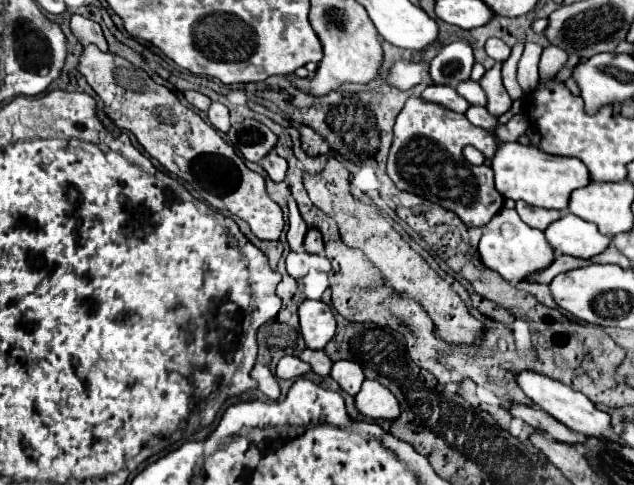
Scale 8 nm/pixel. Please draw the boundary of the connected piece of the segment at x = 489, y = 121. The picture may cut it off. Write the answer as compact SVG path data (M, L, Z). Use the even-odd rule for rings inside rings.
M470 106L468 112L466 112L466 117L472 124L487 131L492 131L498 122L497 118L482 106L480 108L478 106Z

